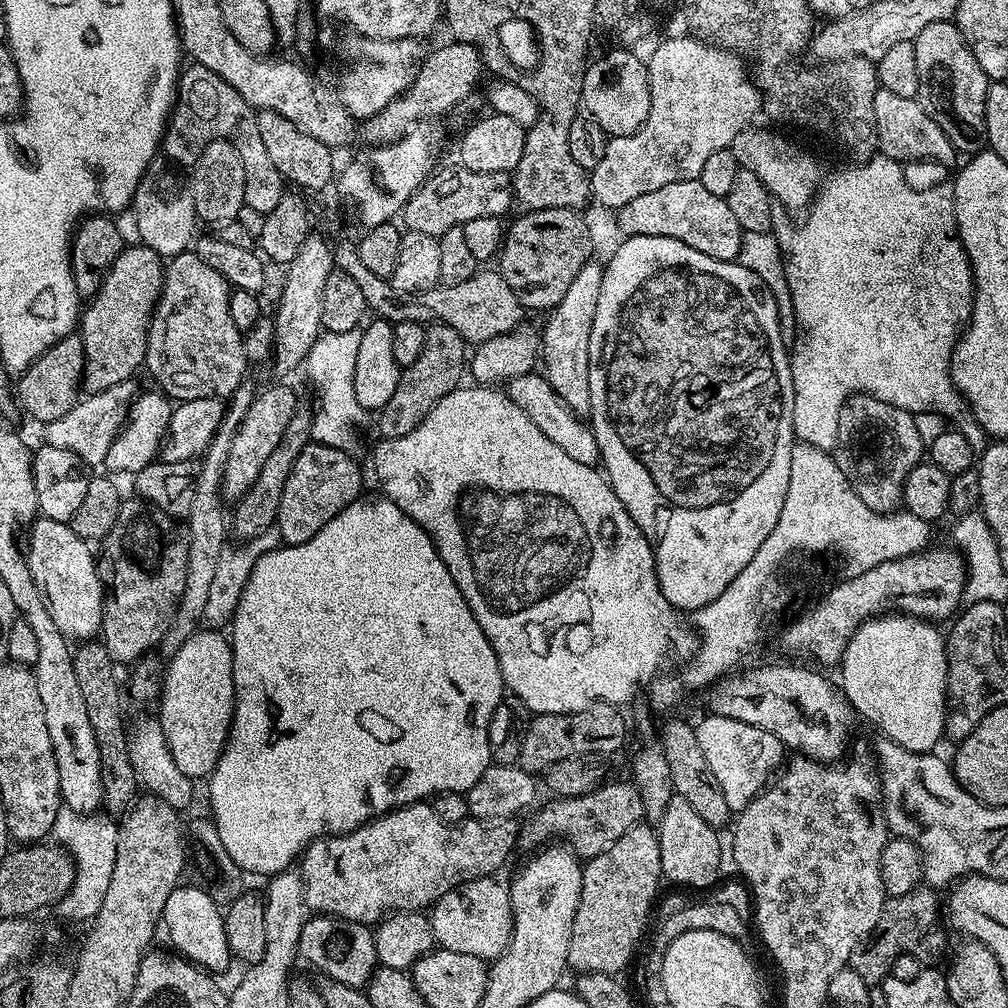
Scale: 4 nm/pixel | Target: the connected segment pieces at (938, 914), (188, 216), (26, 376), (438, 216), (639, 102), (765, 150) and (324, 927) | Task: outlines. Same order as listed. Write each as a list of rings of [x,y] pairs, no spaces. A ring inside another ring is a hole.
[[[918,886],[906,894],[887,897],[882,906],[882,914],[878,914],[878,922],[874,930],[856,945],[850,954],[848,963],[870,986],[883,985],[890,975],[894,962],[900,956],[913,956],[924,966],[939,965],[944,956],[944,947],[948,944],[949,933],[942,919],[942,900],[928,886]],[[945,932],[945,933],[944,933]],[[948,935],[948,936],[947,936]]]
[[[155,170],[145,173],[143,179],[138,182],[138,190],[132,199],[130,211],[134,214],[134,218],[138,218],[138,234],[141,243],[156,251],[161,257],[171,258],[189,249],[195,237],[194,228],[196,224],[198,225],[198,217],[191,191],[185,185],[183,187],[172,173],[160,170],[154,172]]]
[[[79,334],[62,338],[46,350],[18,379],[18,404],[21,404],[41,425],[62,418],[81,399],[84,379],[84,347]]]
[[[459,166],[442,168],[433,171],[421,184],[420,189],[406,202],[402,221],[404,220],[403,227],[407,231],[421,232],[439,238],[446,234],[446,230],[463,226],[474,218],[507,217],[507,212],[514,208],[512,176],[509,173],[482,174]]]
[[[619,47],[585,67],[584,85],[580,91],[583,111],[596,120],[610,138],[634,134],[642,122],[646,122],[646,114],[650,114],[647,63],[639,60],[627,47]]]
[[[746,127],[734,138],[731,147],[734,158],[741,168],[753,171],[758,176],[779,207],[781,204],[788,212],[803,213],[811,205],[822,183],[819,162],[794,141],[768,128],[756,127]]]
[[[312,914],[305,919],[298,949],[302,960],[313,964],[327,979],[351,988],[363,989],[378,967],[373,929],[353,920],[327,914]]]

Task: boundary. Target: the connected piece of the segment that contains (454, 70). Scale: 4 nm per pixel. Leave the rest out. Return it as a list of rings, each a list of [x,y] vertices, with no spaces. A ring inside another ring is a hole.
[[[460,41],[447,43],[425,55],[414,82],[400,98],[361,123],[358,136],[364,140],[365,145],[379,147],[381,144],[392,144],[417,124],[437,119],[436,116],[446,113],[471,94],[480,78],[480,72],[484,70],[480,54],[472,44]]]

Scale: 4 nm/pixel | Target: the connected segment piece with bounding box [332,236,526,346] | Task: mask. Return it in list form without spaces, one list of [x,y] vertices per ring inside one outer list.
[[[346,236],[333,239],[333,265],[350,276],[361,287],[369,311],[389,324],[398,322],[418,322],[427,325],[439,322],[458,330],[458,334],[469,345],[475,346],[490,338],[498,338],[507,332],[517,331],[521,327],[520,319],[526,315],[523,304],[507,285],[497,269],[479,269],[464,282],[439,284],[430,290],[408,292],[394,288],[389,279],[371,273],[363,265],[357,252],[357,241]]]

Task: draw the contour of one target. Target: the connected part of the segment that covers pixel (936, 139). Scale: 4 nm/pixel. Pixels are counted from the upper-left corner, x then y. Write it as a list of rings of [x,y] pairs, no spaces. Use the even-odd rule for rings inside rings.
[[[877,87],[874,94],[874,122],[879,151],[891,160],[933,160],[936,164],[955,165],[958,160],[956,147],[946,138],[942,126],[922,110],[919,100],[901,98],[890,90]],[[957,159],[957,160],[956,160]],[[956,160],[956,161],[955,161]]]

